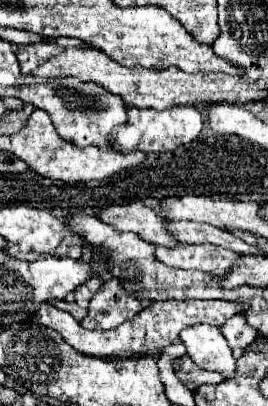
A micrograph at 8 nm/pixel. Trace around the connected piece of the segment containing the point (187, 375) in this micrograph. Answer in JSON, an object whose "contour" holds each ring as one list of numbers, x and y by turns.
{"contour":[[188,354,172,360,172,366,174,366,174,372,176,376,180,378,180,382,186,386,186,388,198,388,202,384,220,384,224,378,218,374,218,372,208,372,208,370,202,370,198,368]]}

